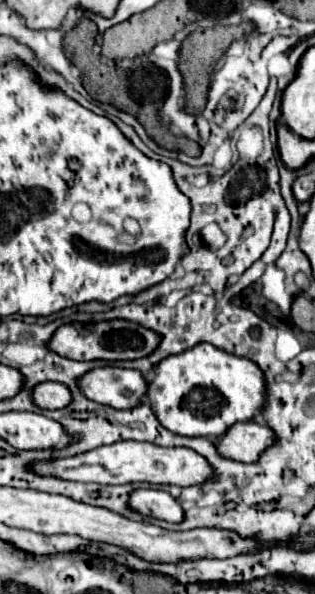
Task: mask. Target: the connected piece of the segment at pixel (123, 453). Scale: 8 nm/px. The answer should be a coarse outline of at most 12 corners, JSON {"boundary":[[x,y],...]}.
{"boundary":[[119,441],[33,463],[37,475],[121,485],[213,477],[185,447]]}

